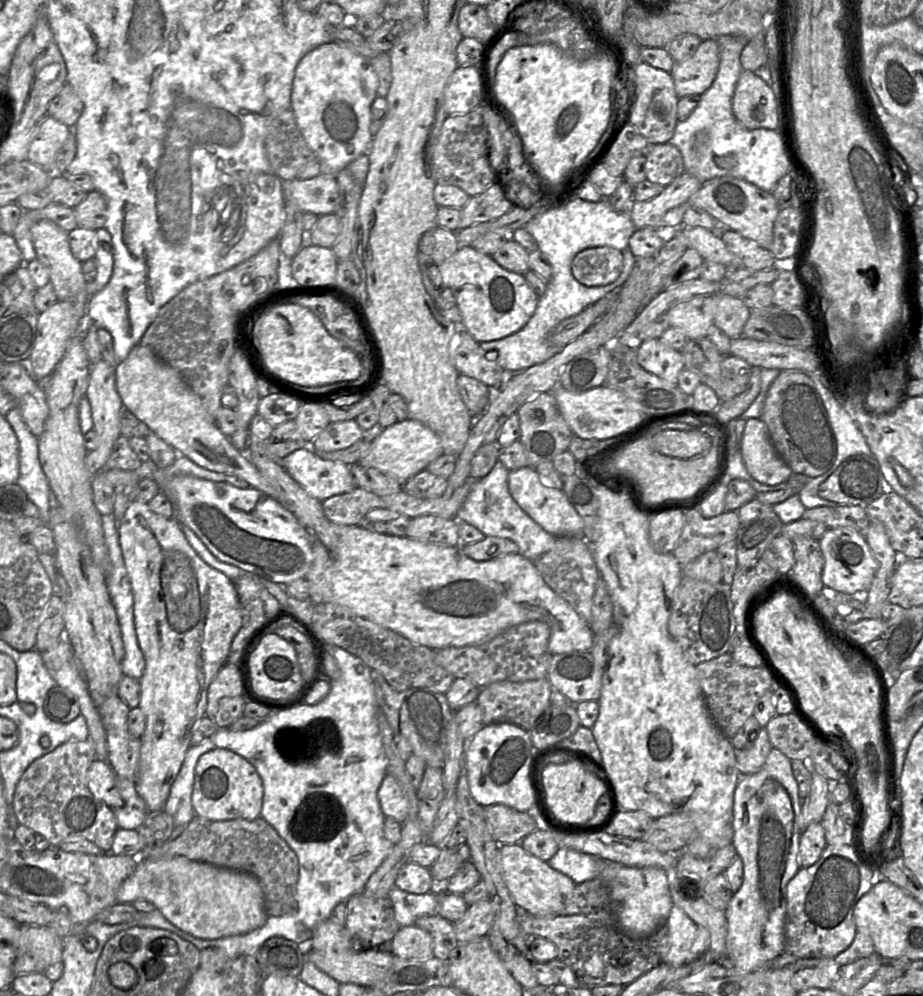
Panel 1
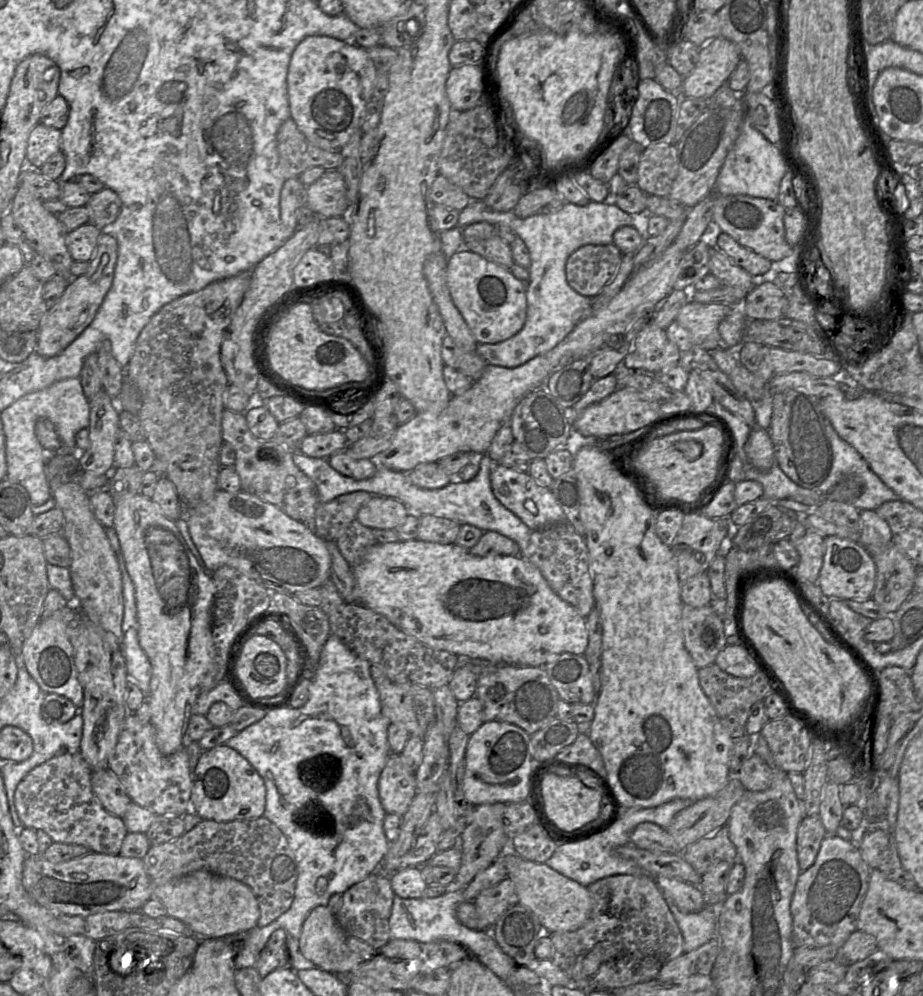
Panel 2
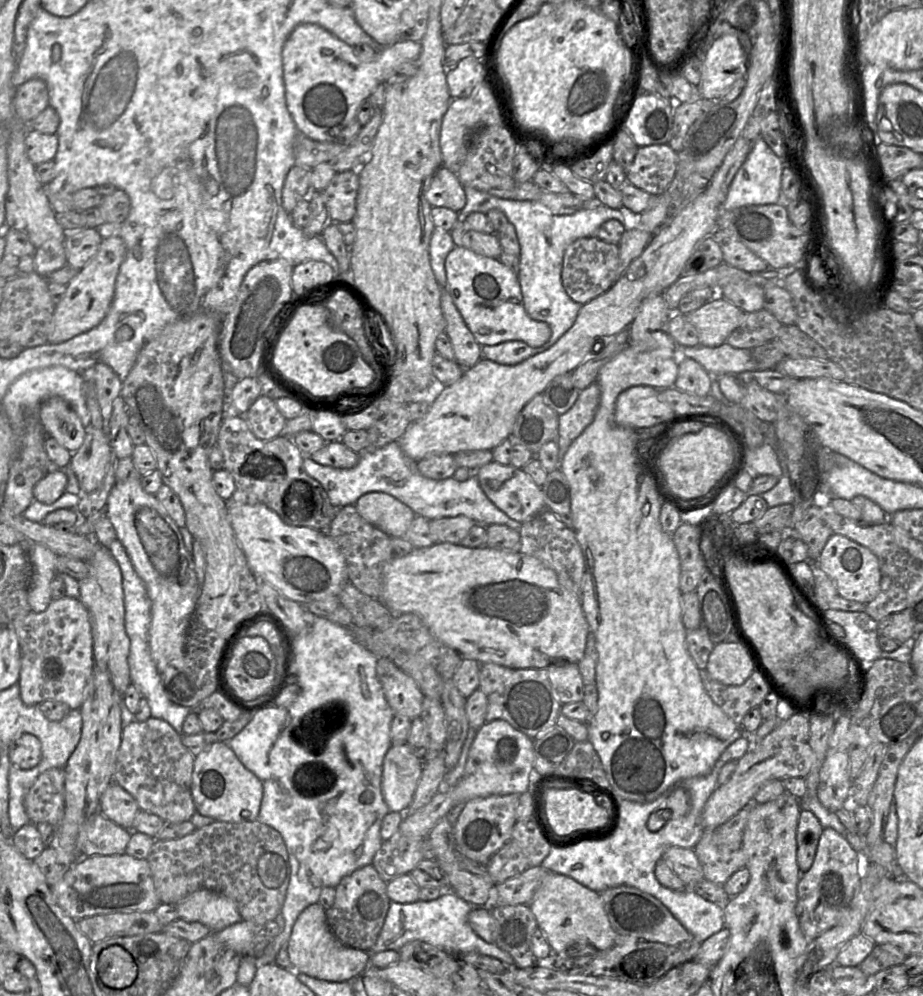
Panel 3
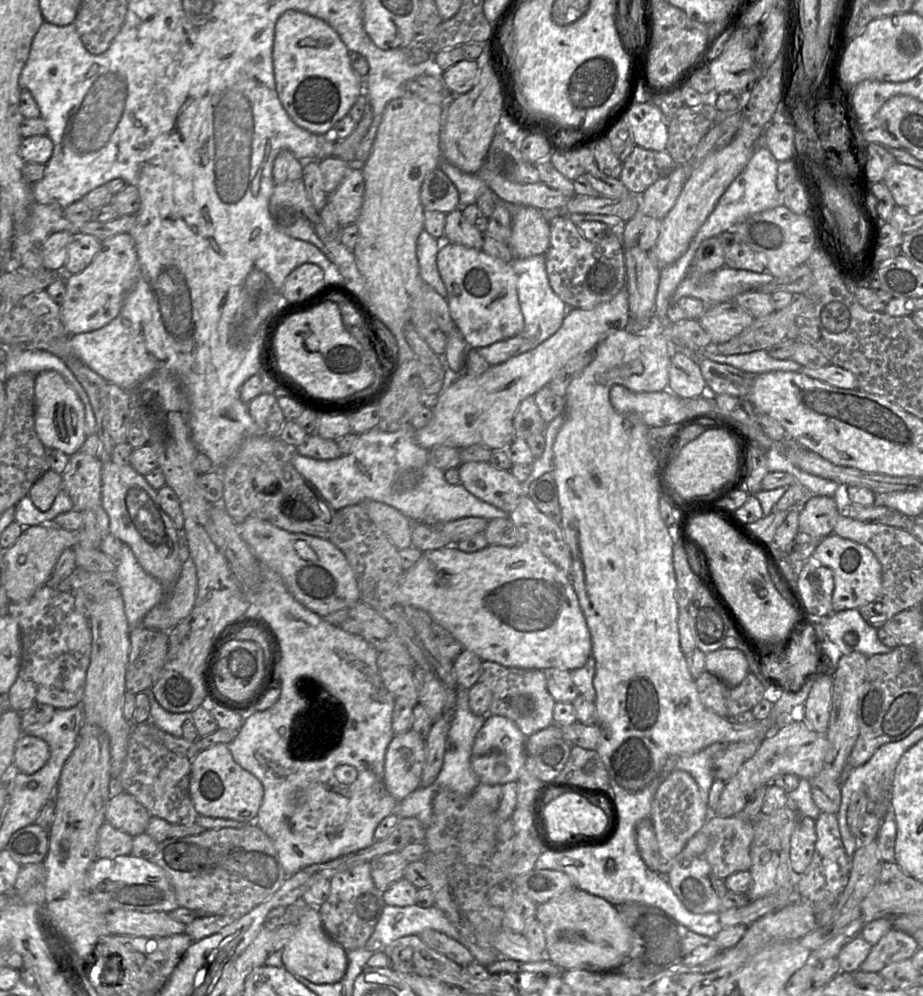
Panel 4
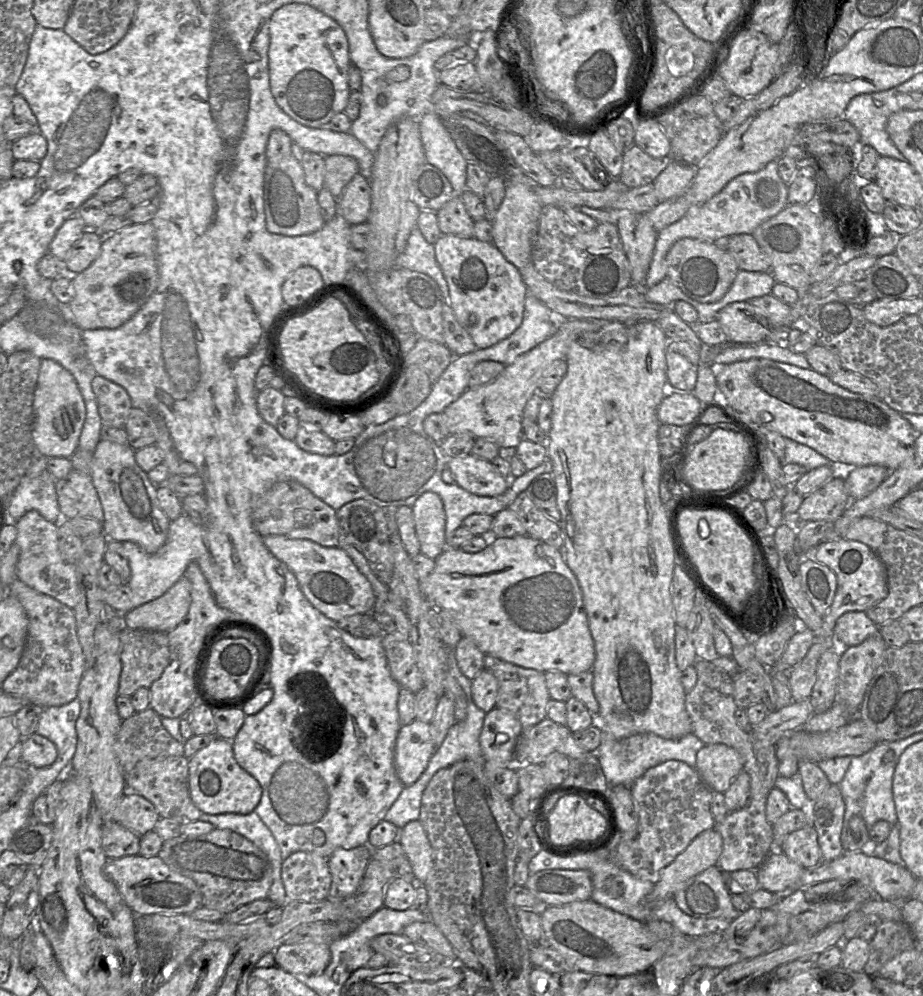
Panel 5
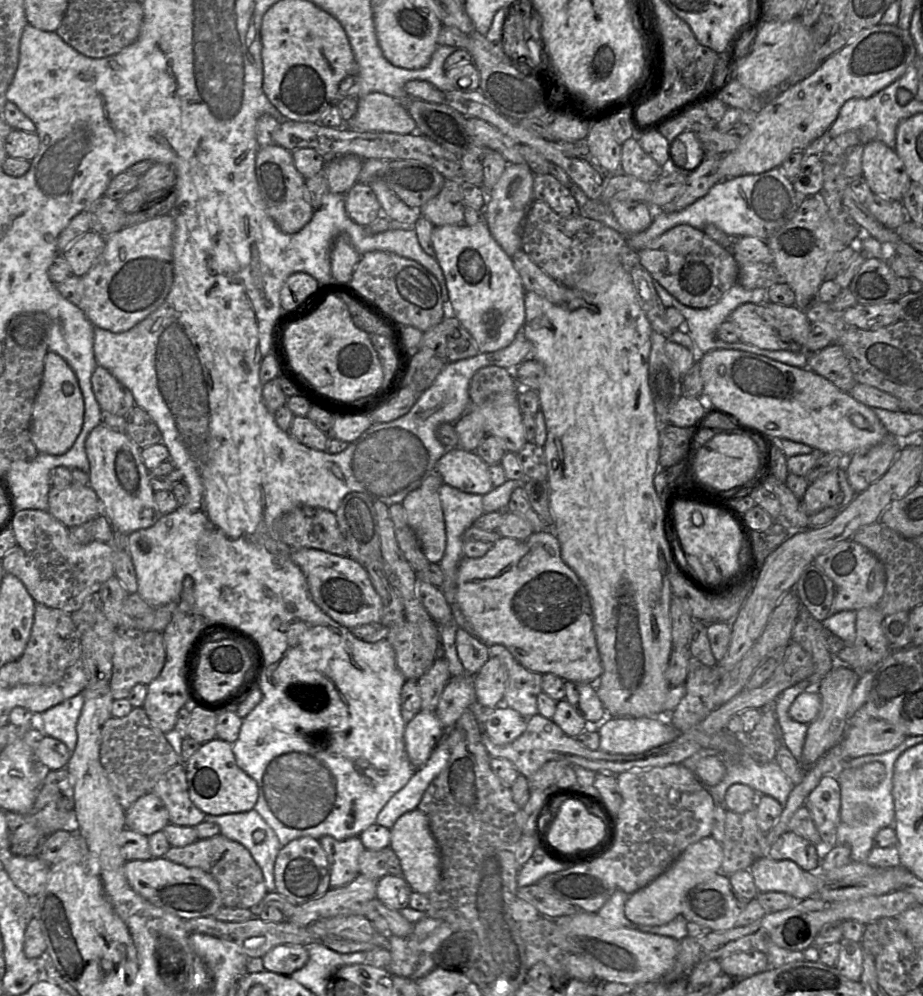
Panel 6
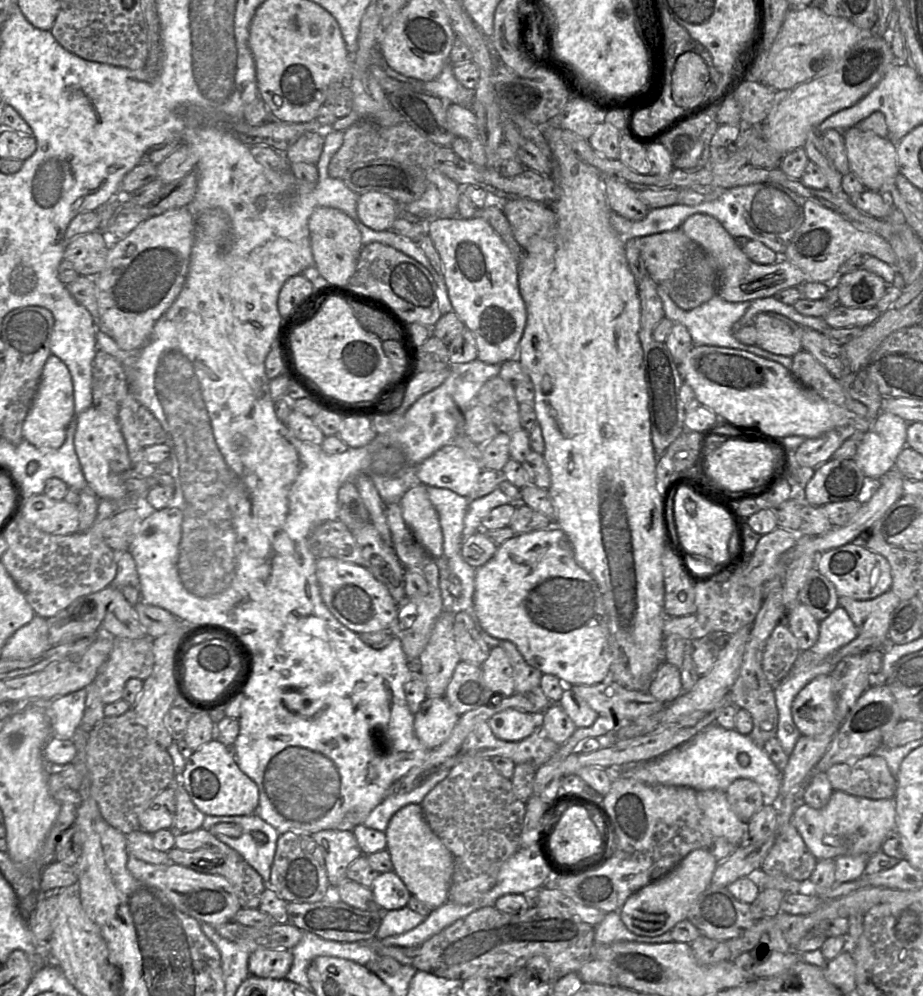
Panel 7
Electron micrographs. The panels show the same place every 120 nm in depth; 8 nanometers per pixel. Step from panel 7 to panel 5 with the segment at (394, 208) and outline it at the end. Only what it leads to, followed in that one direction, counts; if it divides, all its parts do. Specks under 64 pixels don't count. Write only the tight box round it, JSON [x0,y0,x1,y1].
[337,175,371,225]

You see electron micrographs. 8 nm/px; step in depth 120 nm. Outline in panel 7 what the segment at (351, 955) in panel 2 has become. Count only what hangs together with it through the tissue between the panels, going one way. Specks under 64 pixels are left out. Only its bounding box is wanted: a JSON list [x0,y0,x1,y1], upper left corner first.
[248,948,293,979]

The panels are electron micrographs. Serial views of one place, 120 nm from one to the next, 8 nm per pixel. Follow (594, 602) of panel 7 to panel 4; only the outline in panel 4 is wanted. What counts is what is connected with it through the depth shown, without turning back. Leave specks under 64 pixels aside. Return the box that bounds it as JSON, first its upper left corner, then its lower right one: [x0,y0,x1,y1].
[394,544,592,671]

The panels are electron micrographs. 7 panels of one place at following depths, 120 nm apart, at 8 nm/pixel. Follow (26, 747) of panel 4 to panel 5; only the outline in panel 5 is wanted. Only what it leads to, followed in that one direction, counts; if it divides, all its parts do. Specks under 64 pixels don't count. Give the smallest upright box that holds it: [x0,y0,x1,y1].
[14,732,58,768]

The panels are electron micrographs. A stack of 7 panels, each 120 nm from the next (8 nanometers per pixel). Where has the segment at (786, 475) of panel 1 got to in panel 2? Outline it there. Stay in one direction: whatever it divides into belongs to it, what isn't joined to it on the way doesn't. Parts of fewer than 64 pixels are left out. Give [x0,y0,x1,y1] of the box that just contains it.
[745,427,776,471]

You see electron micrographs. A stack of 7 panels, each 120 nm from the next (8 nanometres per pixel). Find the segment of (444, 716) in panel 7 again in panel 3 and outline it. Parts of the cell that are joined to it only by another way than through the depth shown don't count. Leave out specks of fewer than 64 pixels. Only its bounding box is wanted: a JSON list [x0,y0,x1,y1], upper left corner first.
[382,743,423,813]

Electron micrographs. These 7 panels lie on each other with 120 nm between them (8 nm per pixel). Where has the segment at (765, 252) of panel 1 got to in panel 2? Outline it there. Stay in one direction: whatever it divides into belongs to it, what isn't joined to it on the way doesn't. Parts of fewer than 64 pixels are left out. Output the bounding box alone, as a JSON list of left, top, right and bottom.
[717,232,771,276]

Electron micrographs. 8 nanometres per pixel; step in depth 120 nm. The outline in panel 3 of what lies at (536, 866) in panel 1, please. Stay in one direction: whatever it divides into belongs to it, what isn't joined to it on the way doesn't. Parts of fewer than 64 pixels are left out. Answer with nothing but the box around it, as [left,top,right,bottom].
[529,873,615,955]

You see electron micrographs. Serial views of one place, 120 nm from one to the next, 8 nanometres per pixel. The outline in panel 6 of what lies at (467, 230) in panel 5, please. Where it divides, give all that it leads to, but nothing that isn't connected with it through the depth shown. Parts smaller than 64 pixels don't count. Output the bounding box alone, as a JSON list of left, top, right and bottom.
[420,179,464,226]

